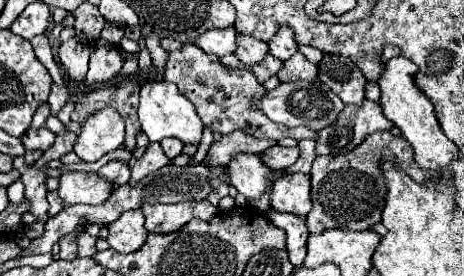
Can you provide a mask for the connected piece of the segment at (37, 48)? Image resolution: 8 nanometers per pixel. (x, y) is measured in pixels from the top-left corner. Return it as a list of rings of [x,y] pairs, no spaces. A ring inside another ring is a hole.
[[[42,33],[42,35],[34,37],[34,39],[31,40],[31,44],[32,47],[34,47],[34,53],[36,53],[38,61],[48,69],[52,81],[62,87],[62,85],[64,85],[64,79],[62,79],[62,75],[60,75],[58,63],[54,61],[54,53],[52,53],[52,43],[50,43],[50,39]]]

